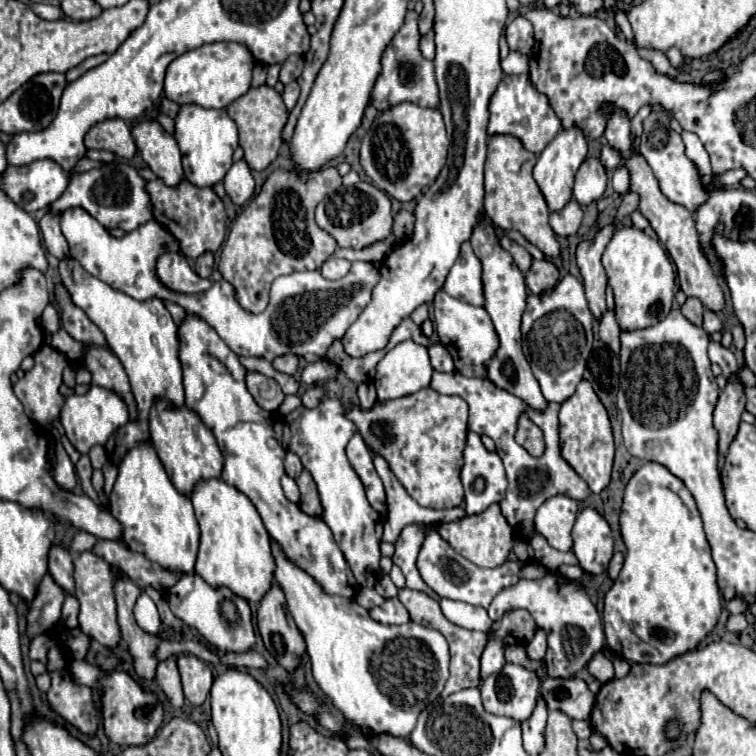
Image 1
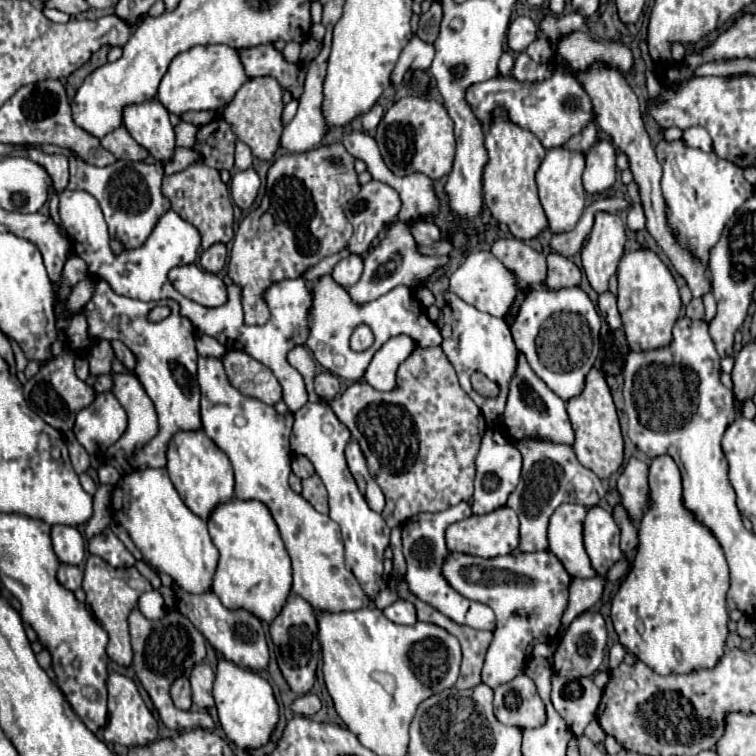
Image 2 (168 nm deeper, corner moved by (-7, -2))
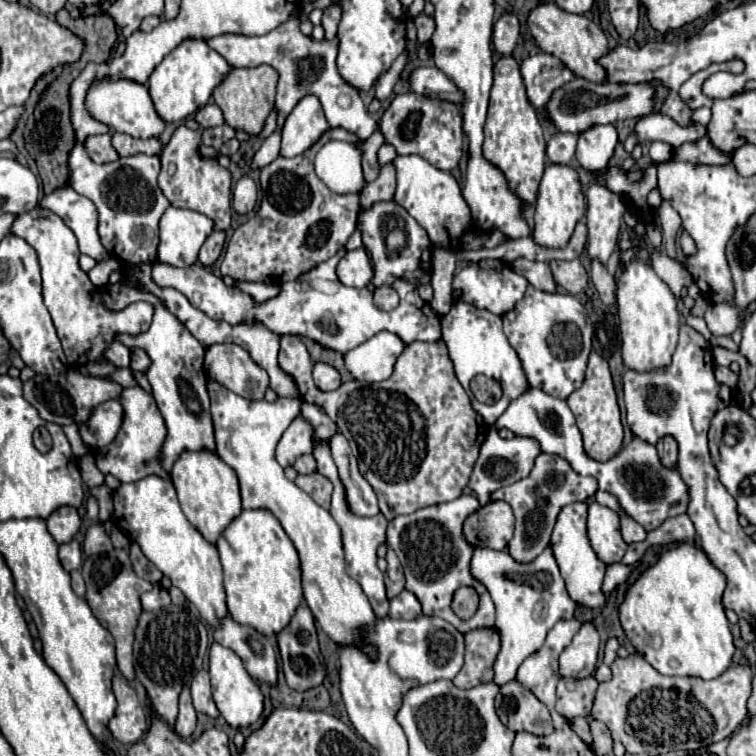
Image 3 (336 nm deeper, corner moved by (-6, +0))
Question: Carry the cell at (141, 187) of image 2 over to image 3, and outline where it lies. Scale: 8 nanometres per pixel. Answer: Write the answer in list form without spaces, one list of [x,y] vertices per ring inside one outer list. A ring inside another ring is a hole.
[[[76,143],[74,149],[70,151],[68,167],[70,187],[76,193],[92,199],[92,203],[98,209],[100,215],[98,233],[108,253],[128,265],[154,261],[158,247],[158,221],[166,207],[170,205],[170,201],[162,195],[162,191],[156,185],[156,177],[160,173],[160,157],[132,155],[118,159],[116,163],[98,165],[86,155],[82,143]]]

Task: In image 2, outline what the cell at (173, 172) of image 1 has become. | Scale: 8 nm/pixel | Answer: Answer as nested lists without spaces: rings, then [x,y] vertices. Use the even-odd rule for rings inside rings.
[[[157,99],[123,107],[123,127],[157,161],[169,161],[173,157],[173,125],[169,123],[167,109]]]

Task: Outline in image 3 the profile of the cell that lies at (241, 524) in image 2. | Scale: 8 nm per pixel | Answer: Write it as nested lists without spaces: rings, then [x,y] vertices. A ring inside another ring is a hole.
[[[244,509],[218,537],[216,549],[224,567],[224,591],[230,617],[276,635],[302,603],[298,553],[280,521],[268,509]]]

